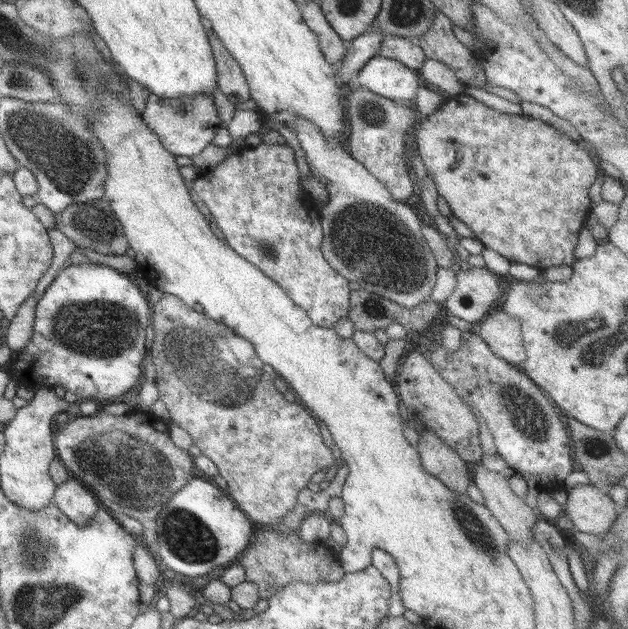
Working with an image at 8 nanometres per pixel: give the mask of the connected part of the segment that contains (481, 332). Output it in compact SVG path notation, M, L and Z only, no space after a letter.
M498 310L495 314L485 316L483 321L472 329L493 354L513 366L521 366L528 357L524 345L521 320L507 312Z

